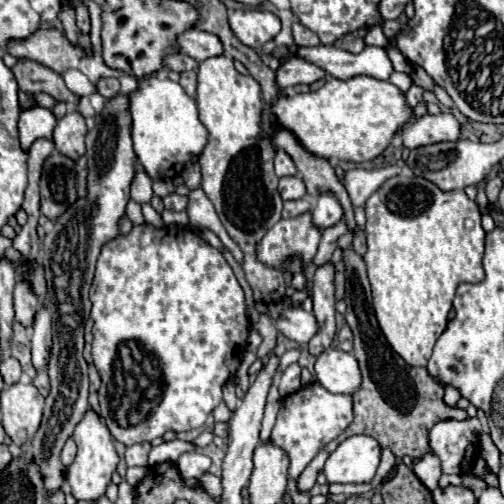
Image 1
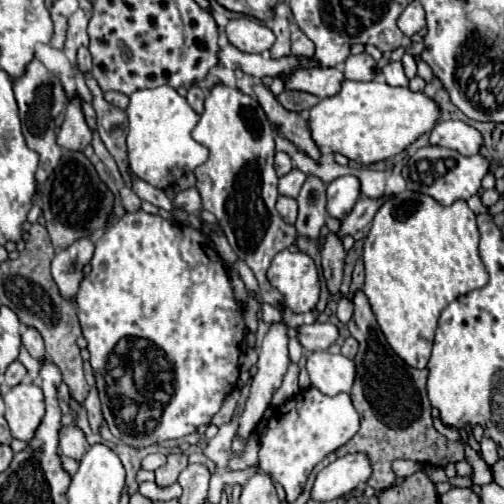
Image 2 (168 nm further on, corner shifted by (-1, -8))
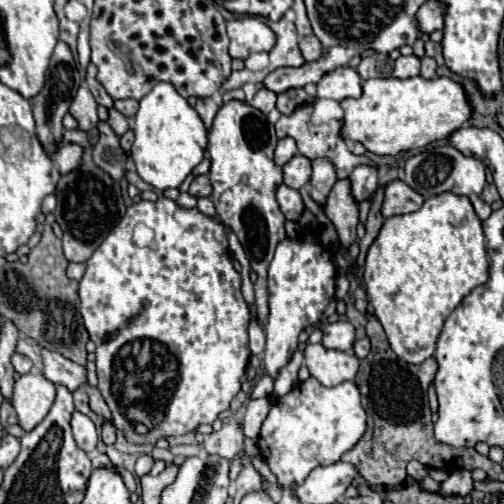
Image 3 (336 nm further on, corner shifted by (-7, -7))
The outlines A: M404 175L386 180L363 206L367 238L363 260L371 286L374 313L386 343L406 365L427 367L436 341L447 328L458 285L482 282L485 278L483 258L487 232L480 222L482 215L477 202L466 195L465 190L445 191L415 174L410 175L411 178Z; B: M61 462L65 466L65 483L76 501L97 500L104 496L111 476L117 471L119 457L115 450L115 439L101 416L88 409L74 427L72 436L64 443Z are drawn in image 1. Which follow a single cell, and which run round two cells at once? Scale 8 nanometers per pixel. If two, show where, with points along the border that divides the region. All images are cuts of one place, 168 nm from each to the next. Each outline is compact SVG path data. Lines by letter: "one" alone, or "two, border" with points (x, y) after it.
A: one
B: two, border (71, 437), (76, 446), (76, 452), (71, 462), (65, 467)

